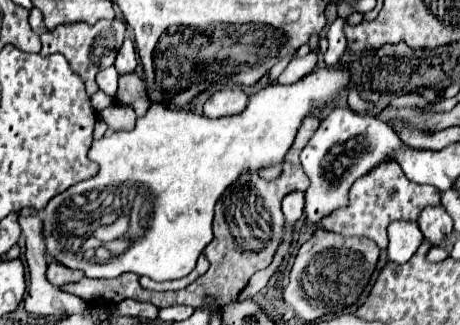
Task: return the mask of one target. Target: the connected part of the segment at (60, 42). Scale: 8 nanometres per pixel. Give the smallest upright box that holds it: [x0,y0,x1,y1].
[40,19,126,95]

